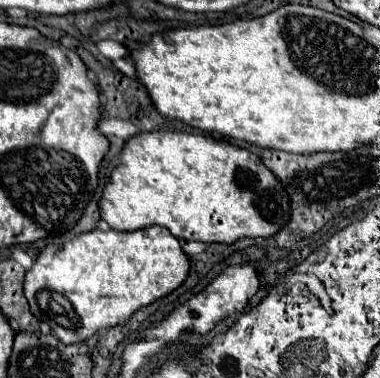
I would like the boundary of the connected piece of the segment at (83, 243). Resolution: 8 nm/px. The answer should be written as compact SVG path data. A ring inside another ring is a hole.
M147 226L143 230L133 232L119 232L119 230L91 230L75 236L73 240L65 242L63 248L47 244L39 250L33 266L25 274L23 294L31 306L31 312L41 320L47 322L51 332L63 344L77 344L87 340L87 336L97 334L101 328L111 328L115 324L123 324L135 310L167 296L189 274L189 260L179 246L179 240L171 236L171 232L163 226Z

